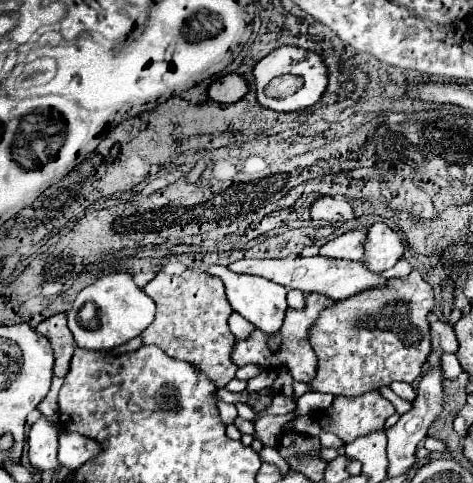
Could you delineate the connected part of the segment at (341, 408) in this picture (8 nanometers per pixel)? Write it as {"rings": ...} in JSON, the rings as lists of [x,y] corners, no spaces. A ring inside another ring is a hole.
{"rings":[[[373,389],[359,397],[335,397],[333,405],[315,421],[323,431],[331,431],[350,443],[361,435],[381,431],[391,413],[393,405],[379,389]]]}

